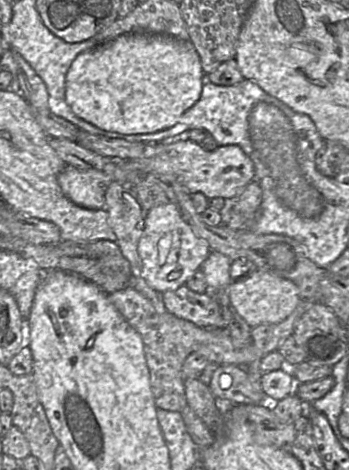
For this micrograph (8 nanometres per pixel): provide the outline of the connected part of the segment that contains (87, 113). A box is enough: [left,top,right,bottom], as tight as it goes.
[65,33,205,134]

